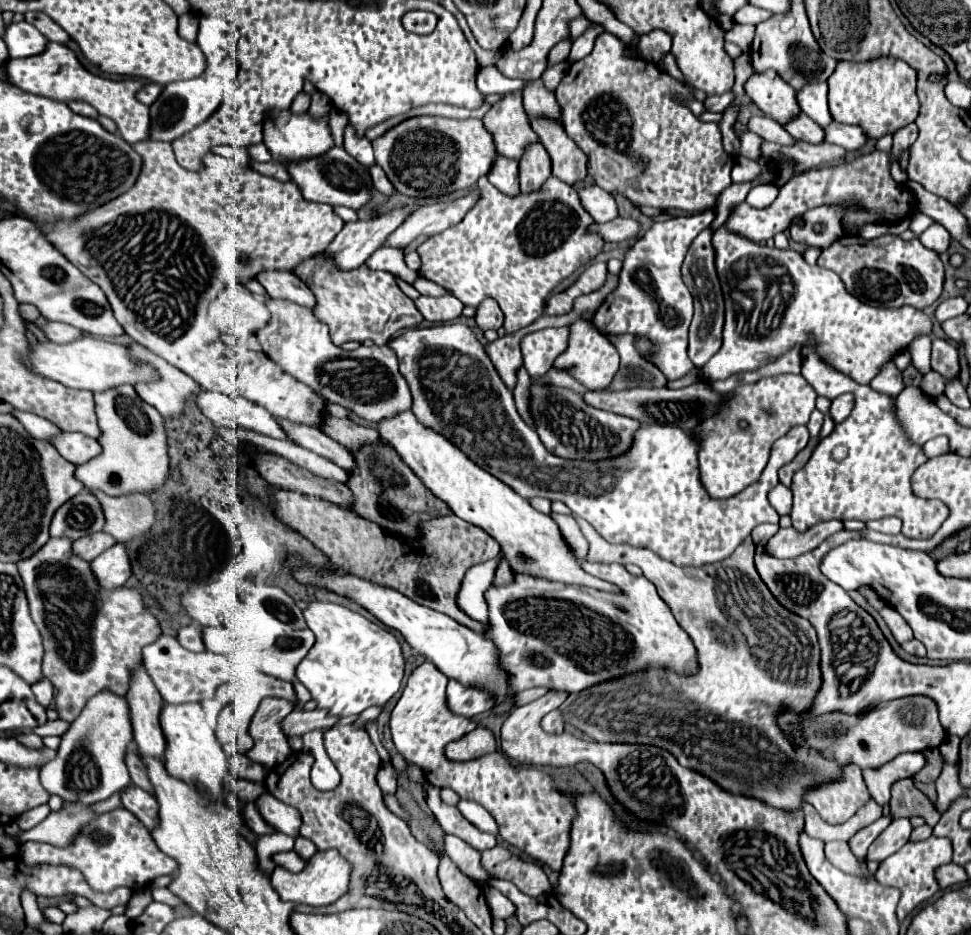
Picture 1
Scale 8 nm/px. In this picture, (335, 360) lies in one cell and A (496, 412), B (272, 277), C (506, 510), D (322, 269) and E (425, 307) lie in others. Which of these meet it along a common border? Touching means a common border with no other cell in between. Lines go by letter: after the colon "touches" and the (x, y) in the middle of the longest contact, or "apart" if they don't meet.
A: touches (401, 373)
B: touches (291, 301)
C: touches (394, 415)
D: touches (327, 327)
E: apart

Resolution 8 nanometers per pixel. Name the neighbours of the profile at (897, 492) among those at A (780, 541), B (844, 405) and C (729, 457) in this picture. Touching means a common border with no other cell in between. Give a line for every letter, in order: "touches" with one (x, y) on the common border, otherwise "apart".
A: touches (815, 524)
B: touches (853, 404)
C: touches (809, 384)

